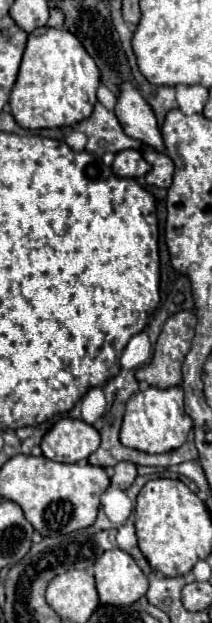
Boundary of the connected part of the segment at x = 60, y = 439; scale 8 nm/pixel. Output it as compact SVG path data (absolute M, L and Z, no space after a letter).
M60 418L42 438L42 454L56 462L78 462L100 446L100 434L84 420Z

